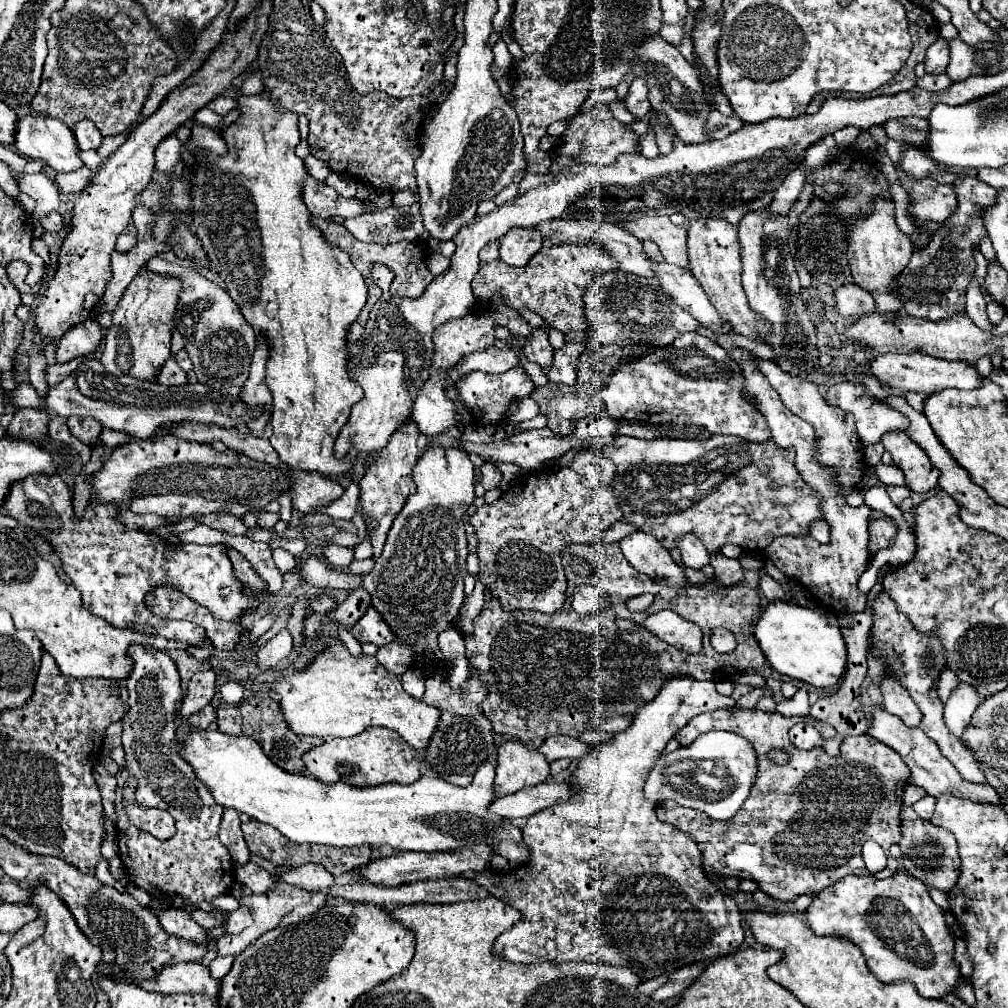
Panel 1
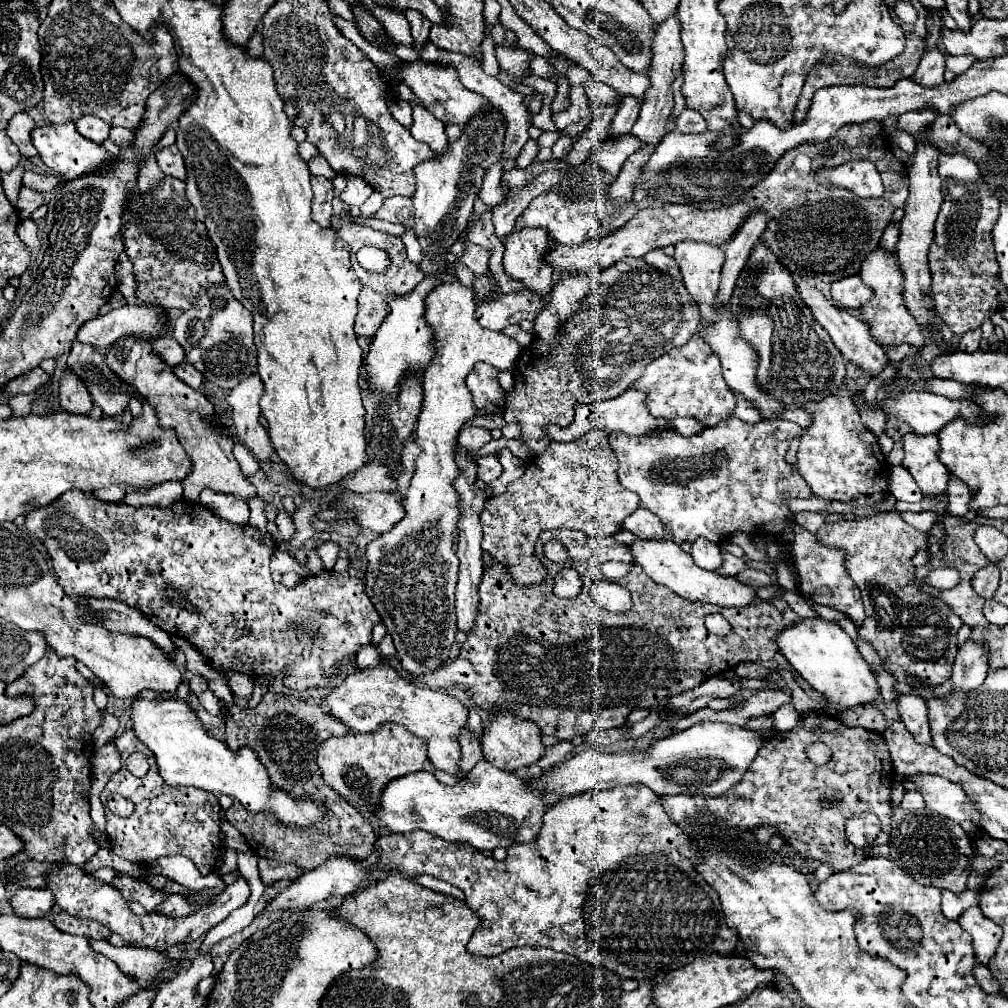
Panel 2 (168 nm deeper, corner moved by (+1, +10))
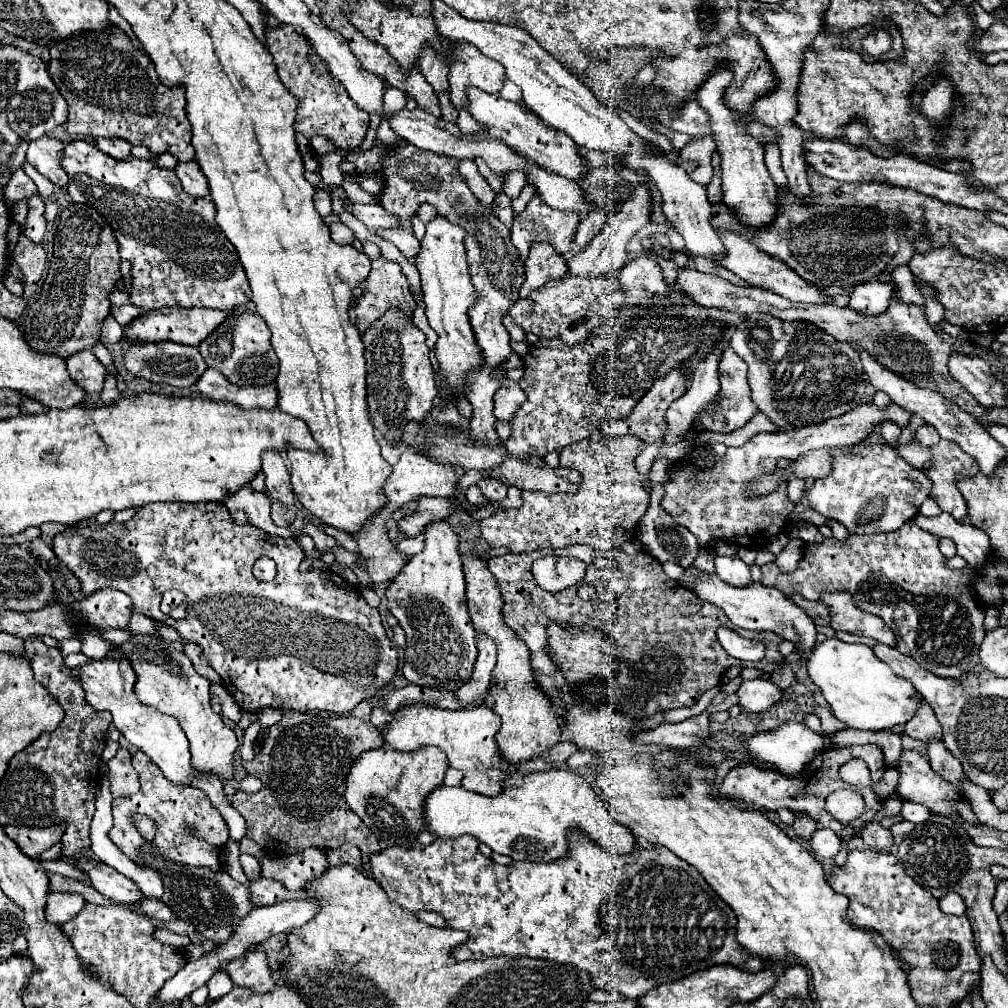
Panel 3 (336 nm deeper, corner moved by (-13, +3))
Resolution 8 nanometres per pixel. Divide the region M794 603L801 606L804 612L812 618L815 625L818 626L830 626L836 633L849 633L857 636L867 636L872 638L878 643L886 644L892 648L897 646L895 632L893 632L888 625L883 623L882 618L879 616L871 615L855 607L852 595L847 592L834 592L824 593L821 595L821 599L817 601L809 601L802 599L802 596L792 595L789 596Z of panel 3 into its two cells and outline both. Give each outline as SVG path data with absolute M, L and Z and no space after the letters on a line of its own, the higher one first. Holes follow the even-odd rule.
M847 592L824 593L821 601L830 607L831 627L836 633L867 636L892 648L897 646L895 632L879 616L855 607L852 595Z
M792 595L789 596L794 603L801 606L804 612L812 618L815 625L830 626L831 625L831 611L829 605L823 603L821 599L817 601L809 601L802 599L802 596Z

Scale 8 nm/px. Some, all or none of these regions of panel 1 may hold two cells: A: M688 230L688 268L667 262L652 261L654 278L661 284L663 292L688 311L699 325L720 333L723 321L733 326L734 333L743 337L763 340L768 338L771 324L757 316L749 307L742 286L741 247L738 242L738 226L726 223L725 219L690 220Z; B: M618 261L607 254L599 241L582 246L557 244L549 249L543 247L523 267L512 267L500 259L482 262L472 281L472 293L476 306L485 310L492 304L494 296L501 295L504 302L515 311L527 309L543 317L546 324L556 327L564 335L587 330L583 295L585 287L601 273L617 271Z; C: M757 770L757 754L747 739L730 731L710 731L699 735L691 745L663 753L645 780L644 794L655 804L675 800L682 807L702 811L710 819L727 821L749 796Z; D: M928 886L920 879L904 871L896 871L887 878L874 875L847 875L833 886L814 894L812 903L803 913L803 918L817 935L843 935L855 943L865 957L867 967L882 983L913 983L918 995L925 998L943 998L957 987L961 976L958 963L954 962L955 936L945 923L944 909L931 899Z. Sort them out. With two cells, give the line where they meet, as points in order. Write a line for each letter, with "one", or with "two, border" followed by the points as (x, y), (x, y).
A: two, border (688, 268), (687, 270), (703, 289), (708, 300), (723, 320)
B: one
C: one
D: one

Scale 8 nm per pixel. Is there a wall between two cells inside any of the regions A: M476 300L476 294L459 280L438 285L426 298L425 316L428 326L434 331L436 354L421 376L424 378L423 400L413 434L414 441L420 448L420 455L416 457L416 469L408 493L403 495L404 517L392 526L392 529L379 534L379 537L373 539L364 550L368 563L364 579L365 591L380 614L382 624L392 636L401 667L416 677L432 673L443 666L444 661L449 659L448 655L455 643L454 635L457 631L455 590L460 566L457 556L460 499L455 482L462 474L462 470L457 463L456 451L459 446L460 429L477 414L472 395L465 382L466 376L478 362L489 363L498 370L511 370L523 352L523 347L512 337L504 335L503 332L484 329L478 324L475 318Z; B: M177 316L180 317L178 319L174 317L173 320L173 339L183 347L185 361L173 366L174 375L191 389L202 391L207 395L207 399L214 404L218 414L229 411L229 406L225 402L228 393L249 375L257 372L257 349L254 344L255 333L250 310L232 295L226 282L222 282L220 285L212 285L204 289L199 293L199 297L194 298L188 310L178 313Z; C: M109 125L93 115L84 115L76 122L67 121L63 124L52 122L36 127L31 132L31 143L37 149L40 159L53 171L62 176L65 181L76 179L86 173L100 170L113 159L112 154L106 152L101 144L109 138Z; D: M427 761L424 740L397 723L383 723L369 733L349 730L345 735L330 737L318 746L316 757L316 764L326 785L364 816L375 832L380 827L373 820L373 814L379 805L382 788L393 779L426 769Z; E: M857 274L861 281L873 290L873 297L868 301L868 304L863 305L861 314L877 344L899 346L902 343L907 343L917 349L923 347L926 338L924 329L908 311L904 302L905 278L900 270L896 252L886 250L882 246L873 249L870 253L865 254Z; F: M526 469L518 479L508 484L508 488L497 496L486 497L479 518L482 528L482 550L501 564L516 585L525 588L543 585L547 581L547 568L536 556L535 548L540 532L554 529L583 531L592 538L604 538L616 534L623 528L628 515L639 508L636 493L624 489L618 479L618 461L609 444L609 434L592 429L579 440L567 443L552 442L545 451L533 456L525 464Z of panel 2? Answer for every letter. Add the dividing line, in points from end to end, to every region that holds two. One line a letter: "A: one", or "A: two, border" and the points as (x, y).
A: one
B: two, border (185, 360), (202, 374), (199, 390)
C: two, border (75, 122), (75, 128), (81, 134), (100, 144)
D: one
E: one
F: one

